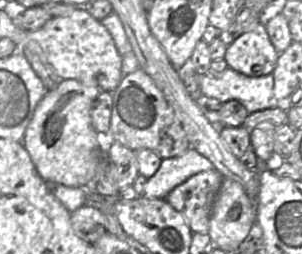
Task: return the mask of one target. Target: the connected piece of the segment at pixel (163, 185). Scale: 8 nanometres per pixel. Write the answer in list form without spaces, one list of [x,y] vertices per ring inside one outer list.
[[[189,148],[179,156],[162,159],[159,169],[152,177],[148,178],[143,196],[165,199],[176,186],[191,176],[212,170],[215,170],[215,167],[211,161],[195,149]]]

